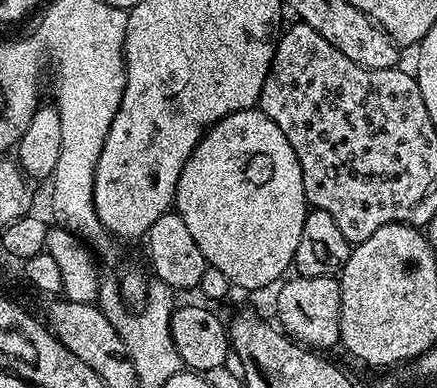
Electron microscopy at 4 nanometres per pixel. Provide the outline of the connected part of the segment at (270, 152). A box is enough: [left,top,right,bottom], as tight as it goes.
[172,107,308,289]

